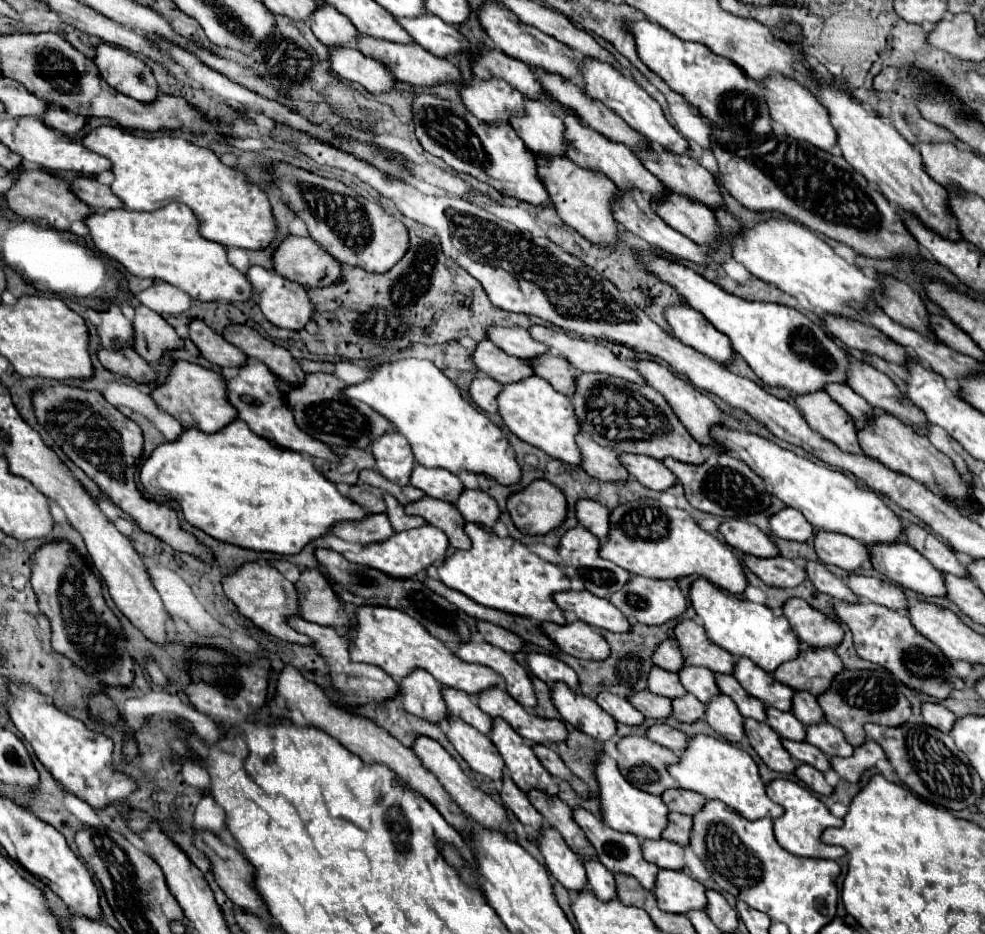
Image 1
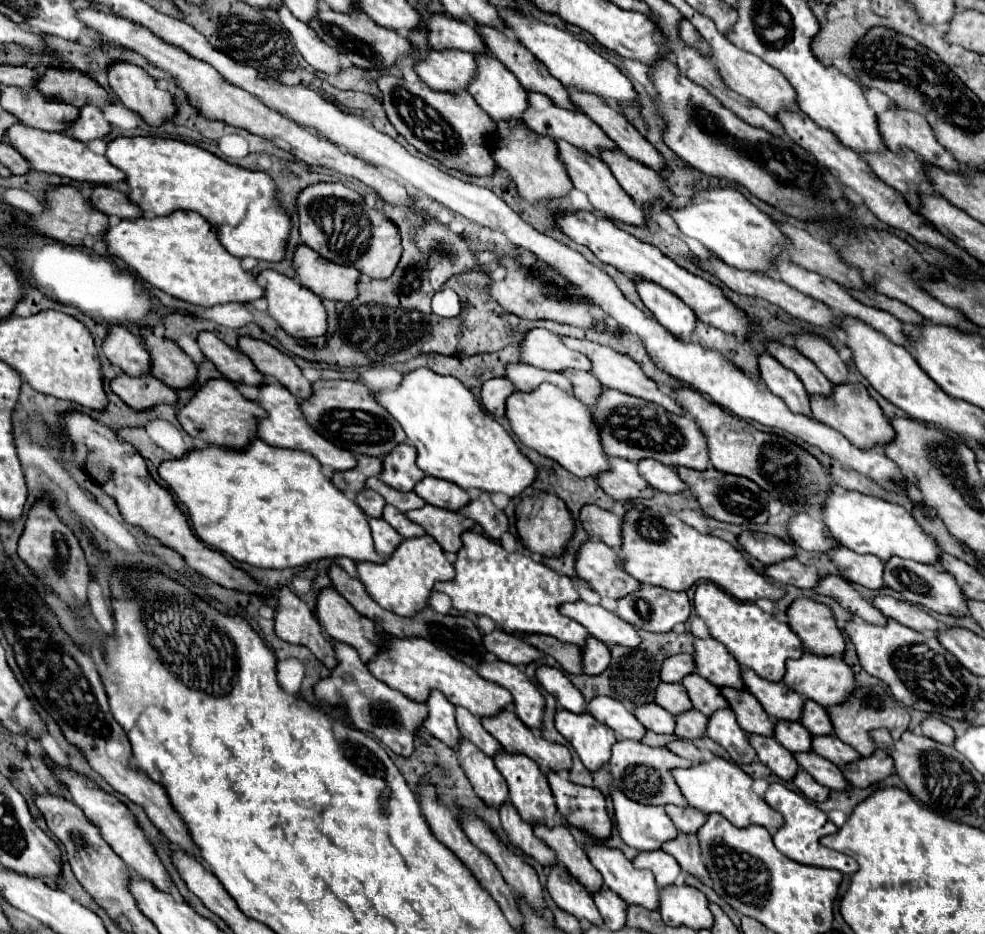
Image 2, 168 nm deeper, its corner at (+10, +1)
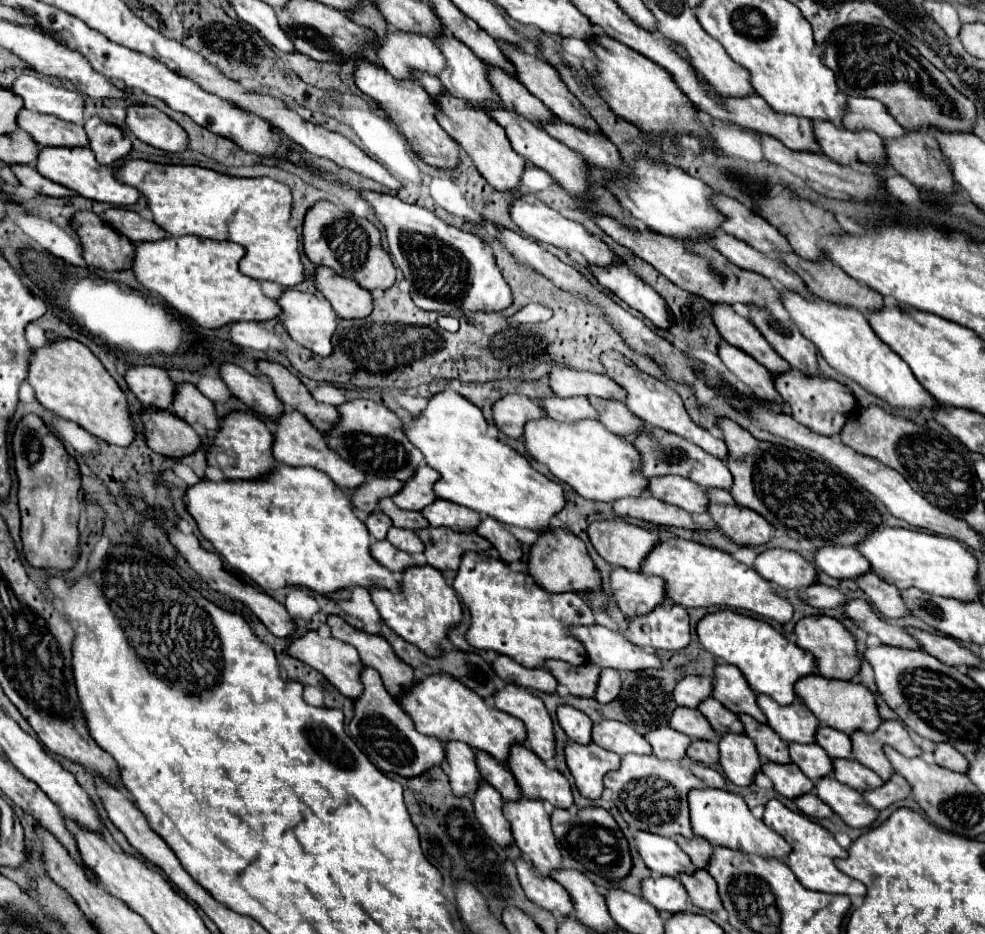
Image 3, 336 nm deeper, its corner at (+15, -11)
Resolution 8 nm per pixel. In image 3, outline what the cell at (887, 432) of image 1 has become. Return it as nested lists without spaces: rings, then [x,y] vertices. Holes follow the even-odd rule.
[[[790,368],[788,372],[774,374],[774,386],[782,400],[790,404],[794,420],[822,436],[840,434],[844,422],[848,420],[848,412],[856,408],[856,398],[852,396],[852,390],[820,372],[816,376],[804,376],[804,372]]]

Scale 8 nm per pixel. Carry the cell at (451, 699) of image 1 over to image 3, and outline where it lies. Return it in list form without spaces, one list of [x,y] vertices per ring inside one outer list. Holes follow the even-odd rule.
[[[476,752],[476,762],[478,762],[478,768],[480,768],[484,780],[490,786],[494,786],[502,794],[504,800],[518,802],[522,798],[516,778],[512,776],[512,772],[504,764],[500,764],[498,760],[492,760],[492,756],[488,756],[484,752]]]

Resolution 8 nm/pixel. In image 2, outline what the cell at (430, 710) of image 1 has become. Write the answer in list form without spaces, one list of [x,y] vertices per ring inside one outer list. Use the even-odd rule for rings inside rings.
[[[433,690],[427,698],[427,708],[429,714],[423,720],[423,728],[435,738],[439,738],[441,742],[445,742],[447,746],[457,748],[461,734],[455,724],[455,706],[449,704],[449,700],[441,696],[441,692]]]

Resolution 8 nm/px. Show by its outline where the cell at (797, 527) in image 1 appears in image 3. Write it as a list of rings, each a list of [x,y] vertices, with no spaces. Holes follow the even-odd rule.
[[[826,546],[818,550],[816,566],[838,580],[856,580],[858,576],[870,572],[868,560],[864,560],[864,556],[860,556],[860,552],[852,546]]]

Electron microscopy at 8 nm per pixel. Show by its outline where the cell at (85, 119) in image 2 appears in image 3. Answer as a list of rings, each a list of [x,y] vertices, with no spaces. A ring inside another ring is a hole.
[[[90,118],[86,124],[86,134],[90,138],[90,148],[104,166],[112,166],[116,160],[126,158],[132,152],[132,140],[118,126],[112,126],[100,118]]]

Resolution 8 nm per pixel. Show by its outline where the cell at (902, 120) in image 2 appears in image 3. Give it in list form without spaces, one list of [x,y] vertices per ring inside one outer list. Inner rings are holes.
[[[848,96],[848,116],[844,116],[844,128],[872,130],[882,138],[900,138],[904,128],[892,120],[884,104],[872,98]]]

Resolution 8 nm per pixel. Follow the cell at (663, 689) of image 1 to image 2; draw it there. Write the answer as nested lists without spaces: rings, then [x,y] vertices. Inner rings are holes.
[[[661,682],[657,686],[657,692],[655,692],[655,702],[661,708],[665,708],[667,712],[671,712],[673,716],[681,714],[681,712],[685,712],[689,708],[693,708],[691,700],[689,700],[689,696],[685,692],[685,688],[679,682],[677,684],[665,684],[665,682]]]

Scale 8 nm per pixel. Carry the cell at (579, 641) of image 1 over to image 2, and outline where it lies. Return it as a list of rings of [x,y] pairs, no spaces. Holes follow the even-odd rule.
[[[591,636],[585,638],[583,650],[581,650],[581,662],[583,662],[583,672],[585,674],[601,674],[607,664],[609,664],[609,648],[601,644],[601,640],[593,640]]]

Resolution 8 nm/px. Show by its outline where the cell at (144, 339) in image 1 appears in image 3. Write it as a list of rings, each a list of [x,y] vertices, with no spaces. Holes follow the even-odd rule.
[[[182,384],[172,402],[174,414],[188,424],[202,424],[206,430],[218,430],[220,422],[212,400],[208,400],[194,384]]]

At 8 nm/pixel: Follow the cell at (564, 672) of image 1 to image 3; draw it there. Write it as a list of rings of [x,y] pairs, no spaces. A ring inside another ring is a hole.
[[[560,706],[558,708],[558,722],[564,728],[564,732],[570,736],[572,742],[578,744],[590,744],[592,742],[592,720],[584,716],[584,712],[570,708],[570,706]]]

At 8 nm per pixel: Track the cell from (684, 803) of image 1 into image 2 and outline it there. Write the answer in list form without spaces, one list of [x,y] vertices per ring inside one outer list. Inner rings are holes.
[[[667,804],[665,812],[673,820],[677,830],[681,830],[685,834],[695,834],[703,826],[703,822],[707,820],[707,816],[703,812],[697,812],[697,808],[691,808],[691,806],[677,808],[673,804]]]

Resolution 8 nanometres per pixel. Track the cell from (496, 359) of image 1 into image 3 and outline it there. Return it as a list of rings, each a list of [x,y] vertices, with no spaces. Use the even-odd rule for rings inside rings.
[[[550,396],[550,398],[542,398],[540,404],[546,410],[546,414],[554,420],[562,420],[562,422],[576,422],[586,418],[598,420],[596,408],[584,396],[576,396],[576,398]]]

